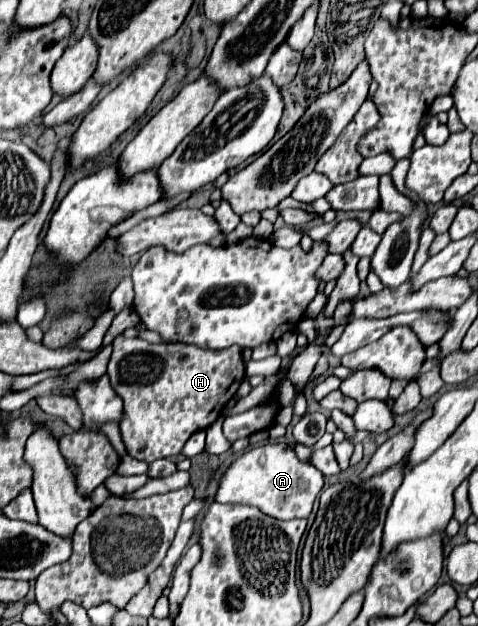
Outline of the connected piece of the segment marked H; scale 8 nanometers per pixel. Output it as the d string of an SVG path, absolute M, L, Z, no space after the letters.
M117 335L113 339L113 353L109 359L107 375L113 389L123 399L123 419L119 421L121 439L127 449L127 455L151 463L163 457L177 457L187 443L187 439L201 429L207 429L223 413L225 405L235 397L241 381L245 379L245 361L241 357L241 347L227 349L199 349L187 343L161 343L153 345L139 337L127 339Z

